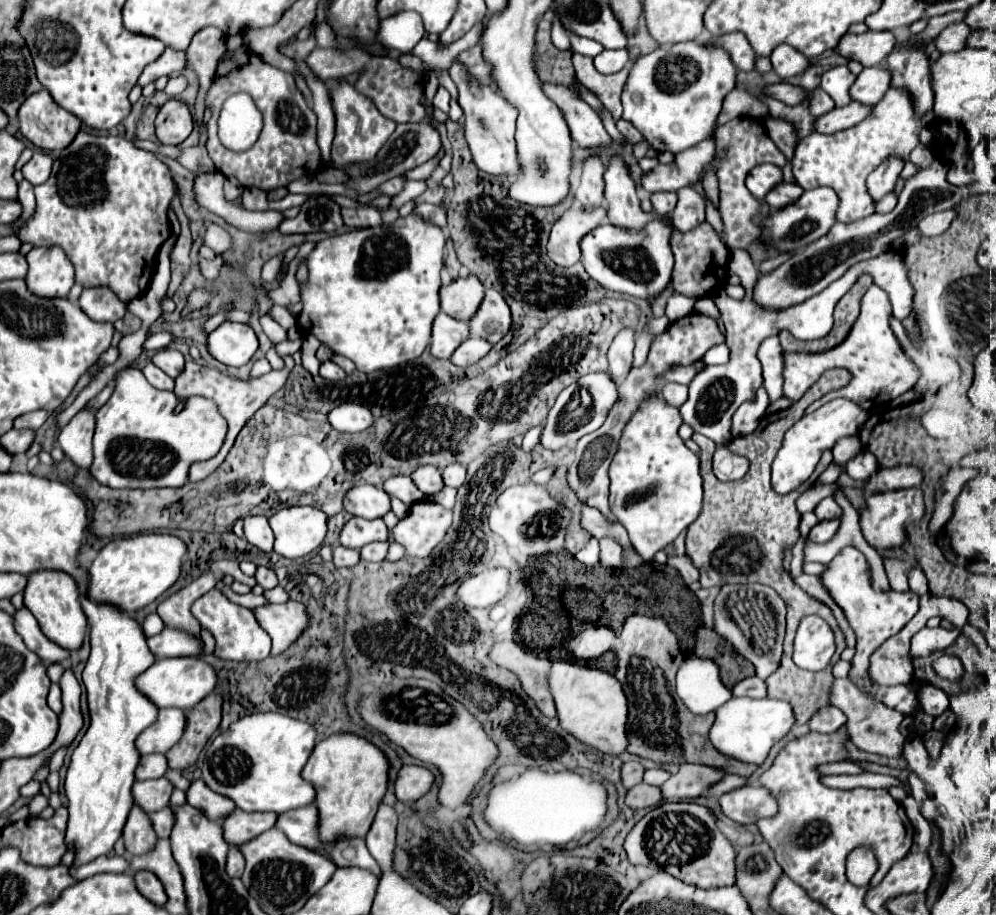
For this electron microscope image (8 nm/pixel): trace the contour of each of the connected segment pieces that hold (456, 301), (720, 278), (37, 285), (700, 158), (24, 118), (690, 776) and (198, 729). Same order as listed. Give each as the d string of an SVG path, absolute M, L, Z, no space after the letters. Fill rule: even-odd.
M458 277L450 285L440 287L440 307L454 319L468 321L482 303L484 287L478 277Z
M708 223L698 225L694 231L688 231L686 235L674 229L670 243L676 257L674 273L672 273L672 285L676 293L700 299L700 297L708 297L714 289L718 289L720 283L724 283L726 267L728 267L728 249L718 241L716 231Z
M52 245L52 247L34 247L28 253L28 277L26 283L30 287L30 291L34 291L36 295L68 295L70 287L74 285L74 265L70 263L70 259L66 257L66 253L62 251L62 247Z
M712 133L696 147L676 153L674 161L670 165L660 163L652 171L644 173L642 187L648 193L678 191L682 187L688 187L688 185L700 181L700 175L702 175L704 167L714 159L714 153L716 153L716 139Z
M46 89L30 95L18 109L22 135L40 149L64 149L80 131L80 119L62 109Z
M682 765L676 775L672 775L668 781L660 785L660 795L666 801L682 801L682 799L694 799L700 795L700 791L718 779L722 779L722 771L714 771L714 767L694 767L694 765Z
M216 693L206 695L196 707L186 711L186 729L180 741L166 751L170 769L186 769L196 763L208 737L218 729L222 719L222 697Z

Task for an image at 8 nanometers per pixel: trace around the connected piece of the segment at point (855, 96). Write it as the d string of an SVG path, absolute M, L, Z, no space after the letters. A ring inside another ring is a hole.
M866 67L850 87L850 99L862 105L874 105L890 87L890 73L878 67Z

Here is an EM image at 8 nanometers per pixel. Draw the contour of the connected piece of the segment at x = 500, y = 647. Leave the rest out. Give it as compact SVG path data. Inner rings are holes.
M502 641L496 643L488 657L498 665L514 675L518 675L520 685L524 693L534 701L534 705L546 715L556 717L554 701L550 699L550 693L546 691L546 671L550 669L548 659L538 659L530 653L526 653L518 643L514 641Z

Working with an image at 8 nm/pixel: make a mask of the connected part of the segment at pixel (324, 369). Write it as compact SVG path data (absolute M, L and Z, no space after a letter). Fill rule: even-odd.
M324 361L324 363L320 365L320 375L322 375L322 377L326 377L326 379L330 379L330 381L346 379L344 369L340 369L340 367L338 367L336 363L332 363L332 361Z

